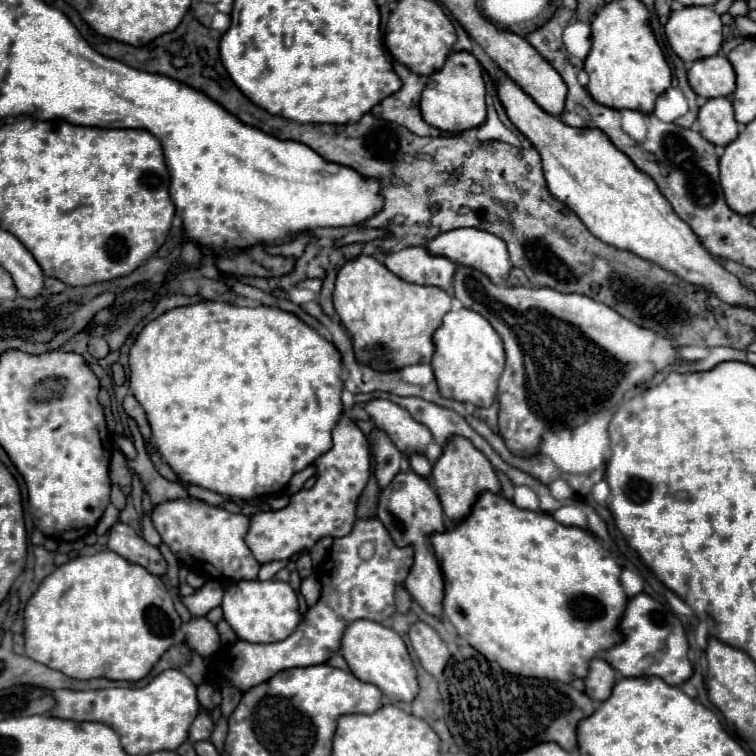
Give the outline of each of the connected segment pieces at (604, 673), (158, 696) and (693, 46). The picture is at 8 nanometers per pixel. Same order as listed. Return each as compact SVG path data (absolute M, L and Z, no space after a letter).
M600 657L592 659L590 667L588 667L588 675L584 679L586 695L590 699L604 701L610 695L614 683L616 683L616 671L604 659L600 659Z
M168 669L156 675L142 689L98 689L98 691L54 691L56 709L52 715L60 719L76 721L98 721L112 727L122 741L128 755L150 755L152 751L174 751L178 749L196 719L200 705L196 699L196 685L176 669Z
M712 7L672 11L666 23L666 37L674 53L686 63L718 55L724 39L720 15Z

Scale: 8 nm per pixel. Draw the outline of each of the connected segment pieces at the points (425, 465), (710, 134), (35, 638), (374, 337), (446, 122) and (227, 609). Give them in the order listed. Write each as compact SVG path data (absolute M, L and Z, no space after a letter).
M412 453L408 459L410 459L410 467L412 467L418 475L422 475L422 477L428 477L428 475L430 475L432 465L430 465L430 461L428 461L422 453Z
M726 97L708 99L706 105L700 109L698 123L702 137L720 147L732 143L732 139L736 139L736 135L740 133L740 127L734 119L732 103Z
M106 551L90 557L76 557L56 567L40 583L36 597L32 595L24 609L26 655L74 679L106 677L114 681L140 681L152 671L164 651L174 645L180 625L182 621L162 579L140 565L128 563L114 551Z
M360 255L348 261L336 279L334 309L352 333L356 359L378 371L396 371L406 365L430 363L432 335L450 311L452 297L440 287L406 283L374 257Z
M468 51L453 52L448 55L444 67L436 73L430 75L432 81L426 83L426 89L422 91L422 101L420 101L420 111L422 119L438 127L440 131L450 131L450 133L462 133L466 129L478 127L486 119L486 89L484 89L484 79L482 79L482 67L474 59L472 53Z
M238 581L226 589L222 611L238 639L248 643L284 641L300 623L298 597L294 589L284 581Z

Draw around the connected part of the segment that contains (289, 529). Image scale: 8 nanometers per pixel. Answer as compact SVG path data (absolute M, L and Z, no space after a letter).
M340 417L332 431L332 449L314 461L316 483L312 489L298 491L290 503L278 511L258 511L250 515L246 545L258 563L284 561L296 553L308 551L322 537L344 537L356 523L356 503L370 479L370 447L358 425Z

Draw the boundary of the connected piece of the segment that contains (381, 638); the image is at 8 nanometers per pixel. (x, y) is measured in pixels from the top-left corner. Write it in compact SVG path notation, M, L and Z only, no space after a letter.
M368 619L352 621L342 635L340 653L346 659L352 675L356 675L364 683L376 685L386 697L394 697L406 703L410 703L416 697L418 693L416 669L410 661L410 655L406 651L402 637L394 629Z

